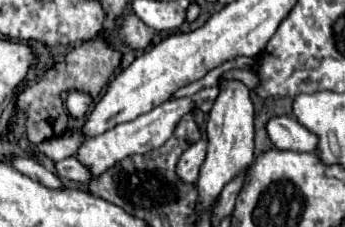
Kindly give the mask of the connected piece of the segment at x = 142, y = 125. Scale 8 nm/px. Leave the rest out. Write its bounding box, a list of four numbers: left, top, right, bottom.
[75,87,219,175]

